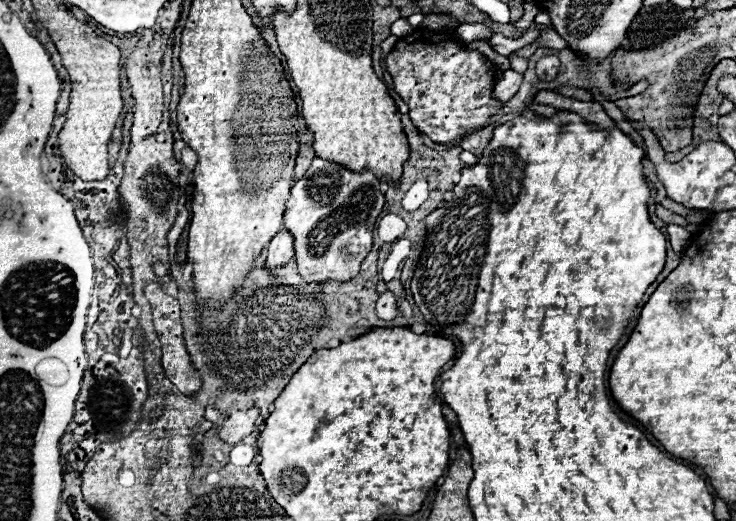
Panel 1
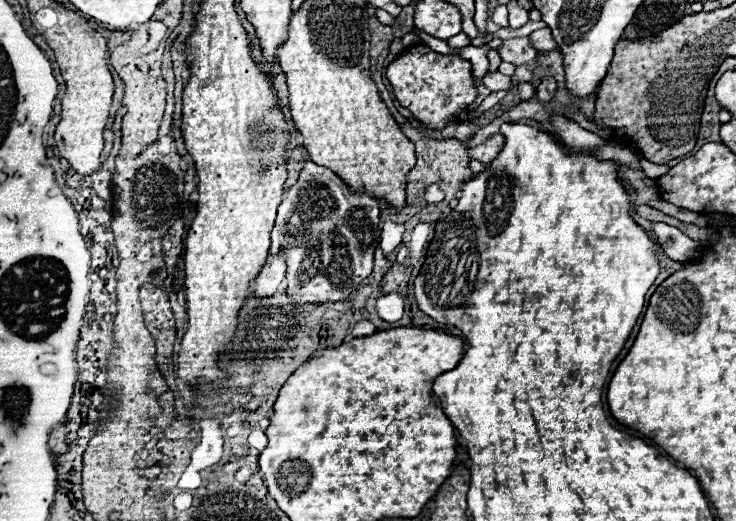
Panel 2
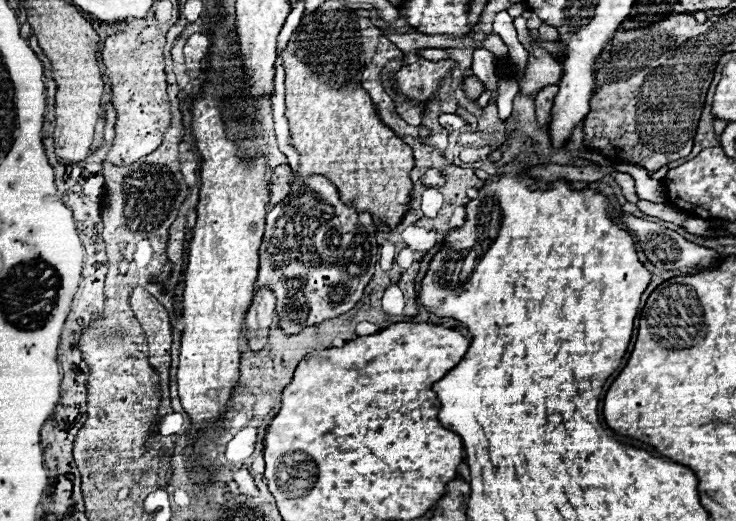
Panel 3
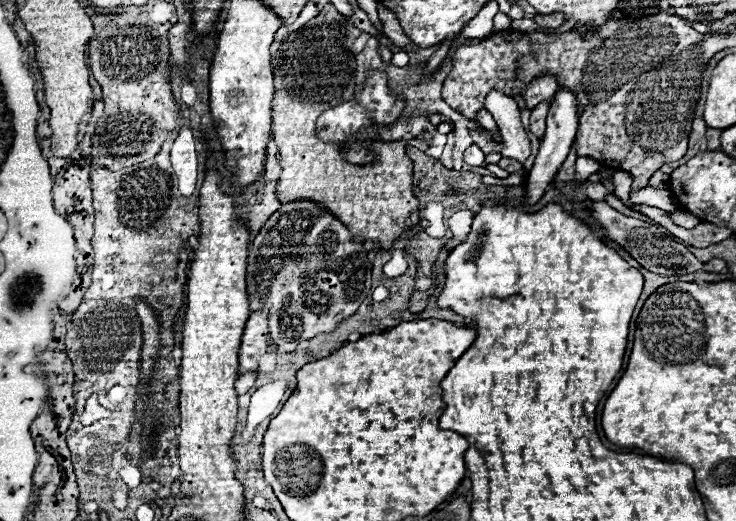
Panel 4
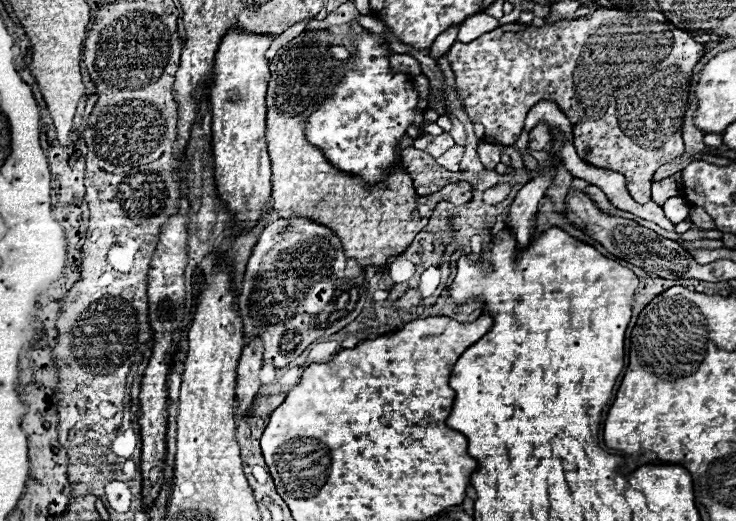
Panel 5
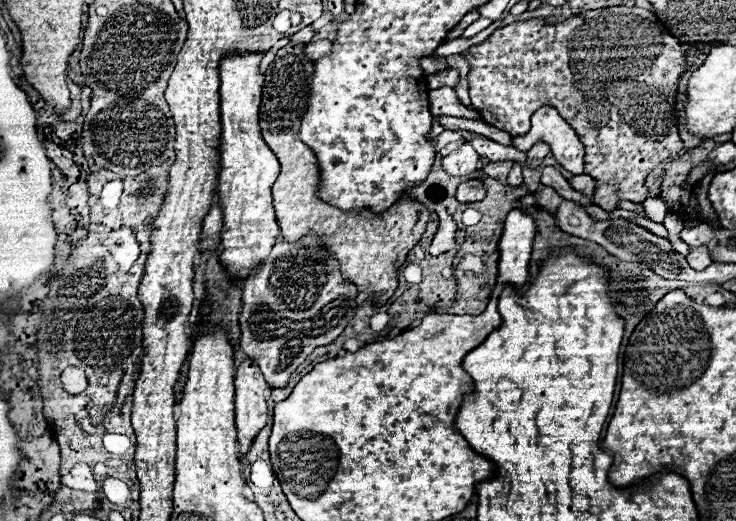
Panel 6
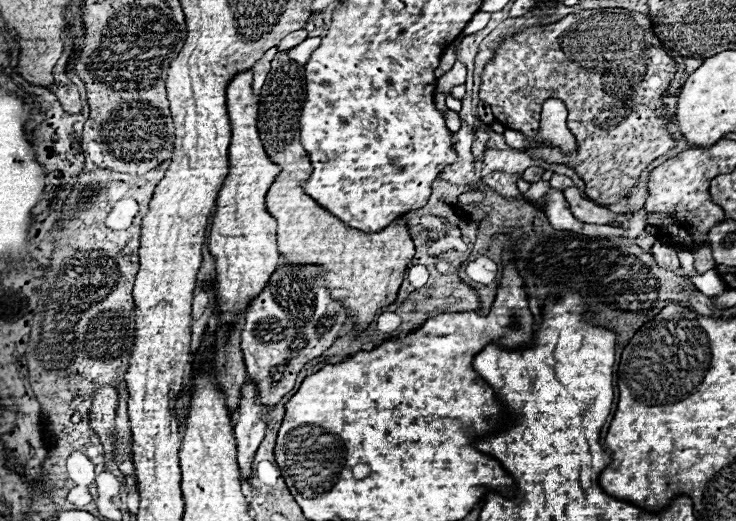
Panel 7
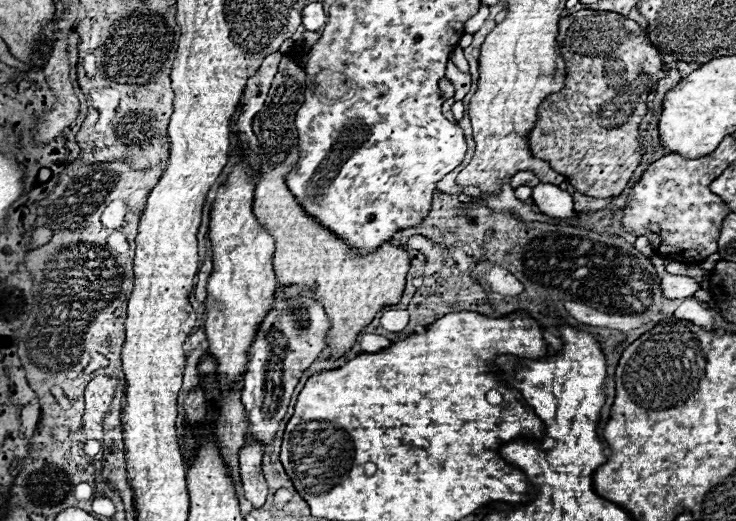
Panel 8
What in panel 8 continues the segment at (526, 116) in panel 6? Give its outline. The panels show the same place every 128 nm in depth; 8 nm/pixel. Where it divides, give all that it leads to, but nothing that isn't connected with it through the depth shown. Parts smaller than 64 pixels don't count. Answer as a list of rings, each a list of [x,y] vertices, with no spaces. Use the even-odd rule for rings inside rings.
[[[580,10],[558,24],[556,42],[566,64],[566,80],[560,92],[538,106],[528,146],[534,158],[546,160],[552,168],[558,160],[560,172],[586,196],[622,194],[646,152],[640,144],[640,122],[648,112],[648,94],[666,76],[666,66],[660,52],[644,40],[644,30],[616,12]]]

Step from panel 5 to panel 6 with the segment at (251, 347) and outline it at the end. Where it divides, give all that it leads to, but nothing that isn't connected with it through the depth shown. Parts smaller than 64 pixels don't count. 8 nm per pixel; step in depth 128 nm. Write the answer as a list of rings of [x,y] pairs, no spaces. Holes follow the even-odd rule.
[[[244,358],[234,376],[236,384],[236,428],[240,452],[246,454],[252,438],[266,426],[266,388],[260,368],[256,368],[252,358]]]

